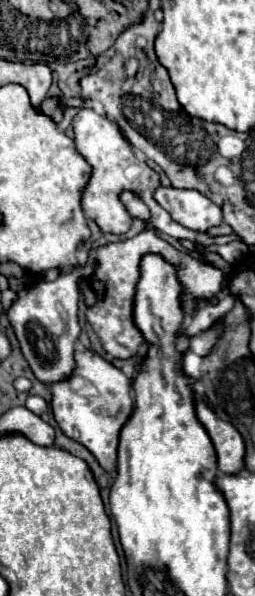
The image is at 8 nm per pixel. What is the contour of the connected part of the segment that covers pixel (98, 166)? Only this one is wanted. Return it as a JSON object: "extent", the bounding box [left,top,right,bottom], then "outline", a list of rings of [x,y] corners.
{"extent":[72,107,238,245],"outline":[[[82,107],[72,121],[72,129],[74,129],[74,143],[76,143],[78,153],[92,165],[92,177],[90,177],[90,183],[86,185],[86,191],[84,191],[84,197],[82,197],[82,209],[86,213],[86,217],[92,217],[104,233],[120,235],[130,229],[132,215],[126,211],[124,203],[120,201],[120,195],[124,191],[132,191],[136,197],[140,197],[148,205],[148,209],[152,213],[152,225],[166,235],[172,235],[176,239],[198,241],[198,243],[204,243],[204,245],[228,243],[228,241],[238,239],[234,233],[228,235],[228,237],[210,237],[206,233],[200,235],[200,233],[194,233],[194,231],[182,227],[180,223],[172,221],[170,213],[160,209],[160,205],[156,205],[156,201],[152,199],[152,191],[160,185],[158,173],[152,171],[144,161],[136,159],[130,143],[126,141],[122,129],[118,127],[118,123],[114,119],[108,119],[106,115],[98,115],[92,109]]]}

